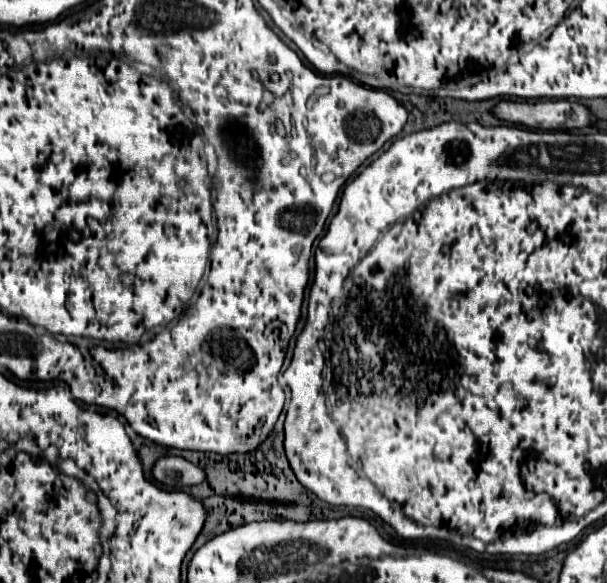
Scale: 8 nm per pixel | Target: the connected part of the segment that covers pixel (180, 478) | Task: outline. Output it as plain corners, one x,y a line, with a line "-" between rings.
180,456
158,458
152,466
152,478
158,486
194,486
204,480
204,472

